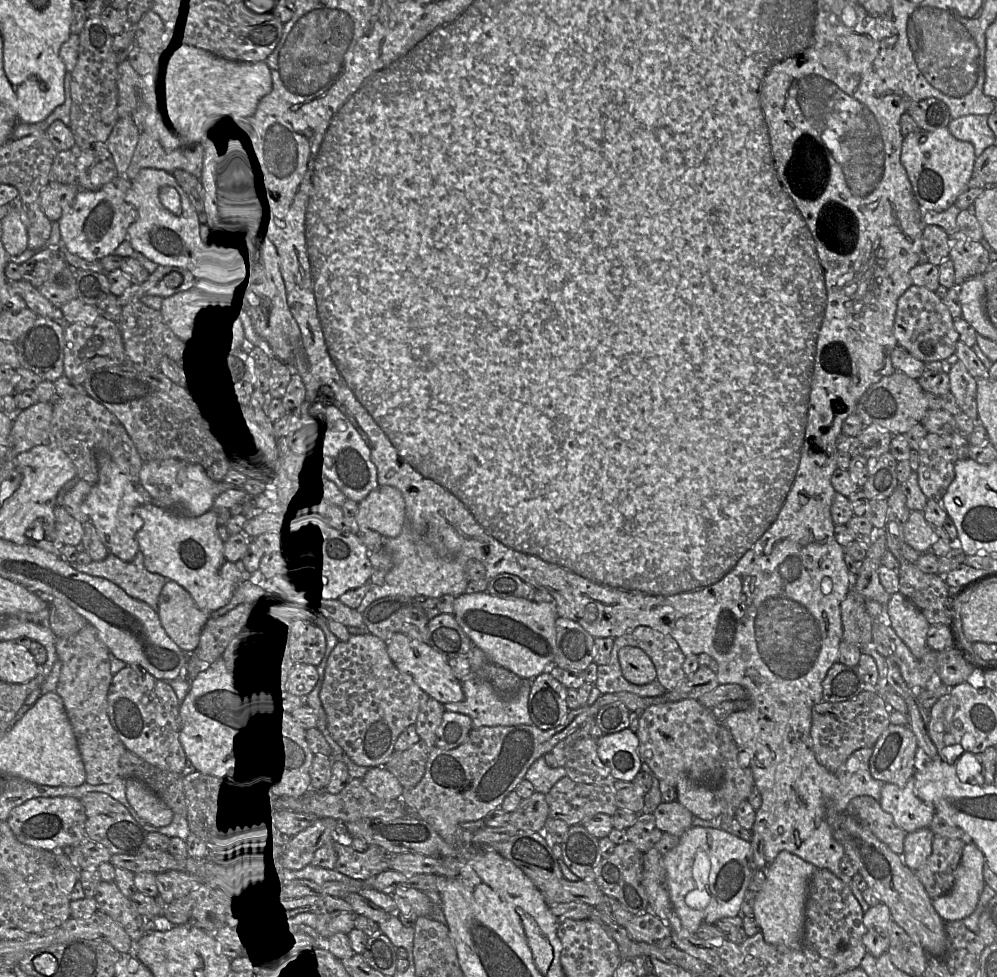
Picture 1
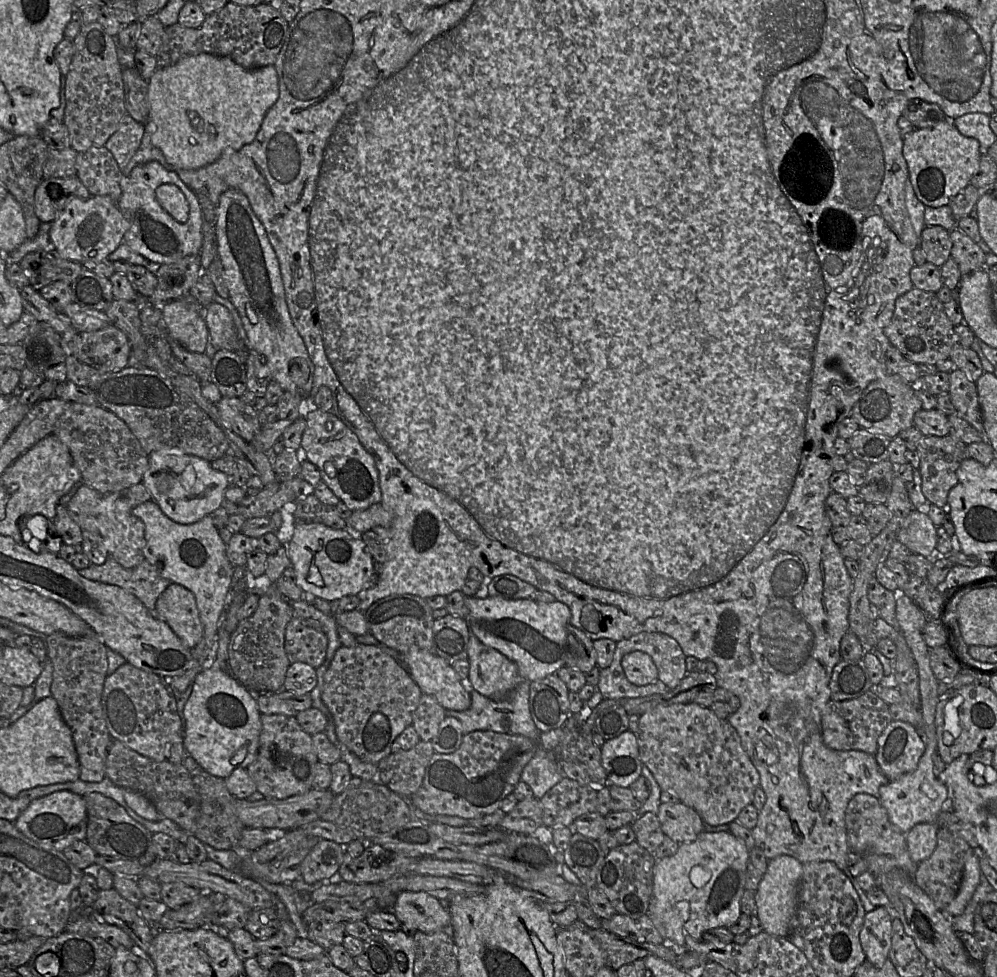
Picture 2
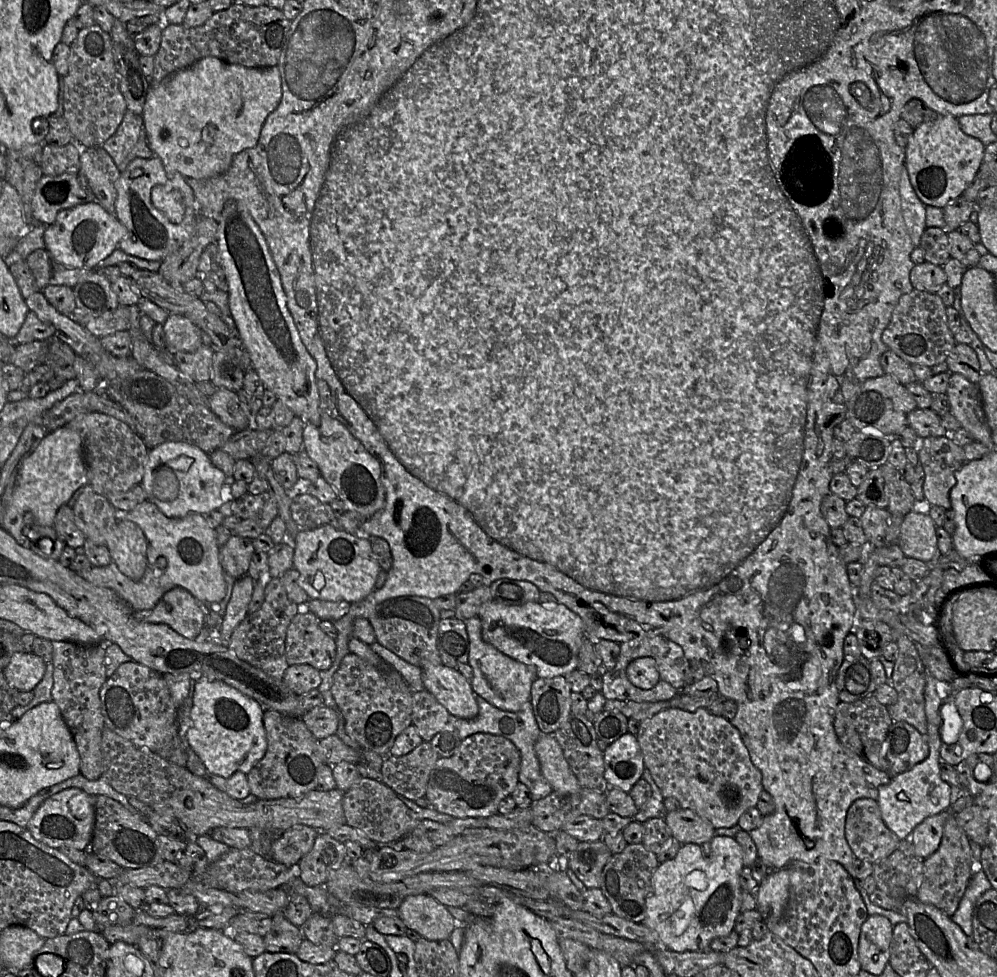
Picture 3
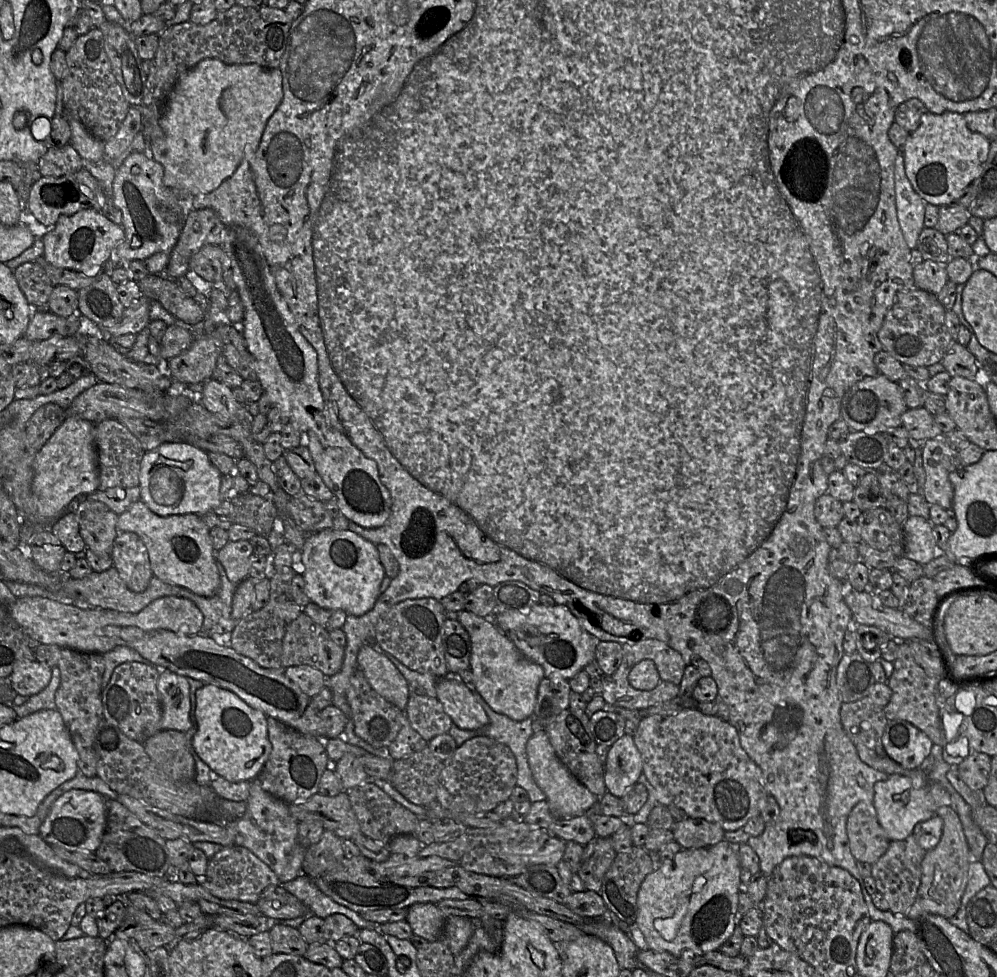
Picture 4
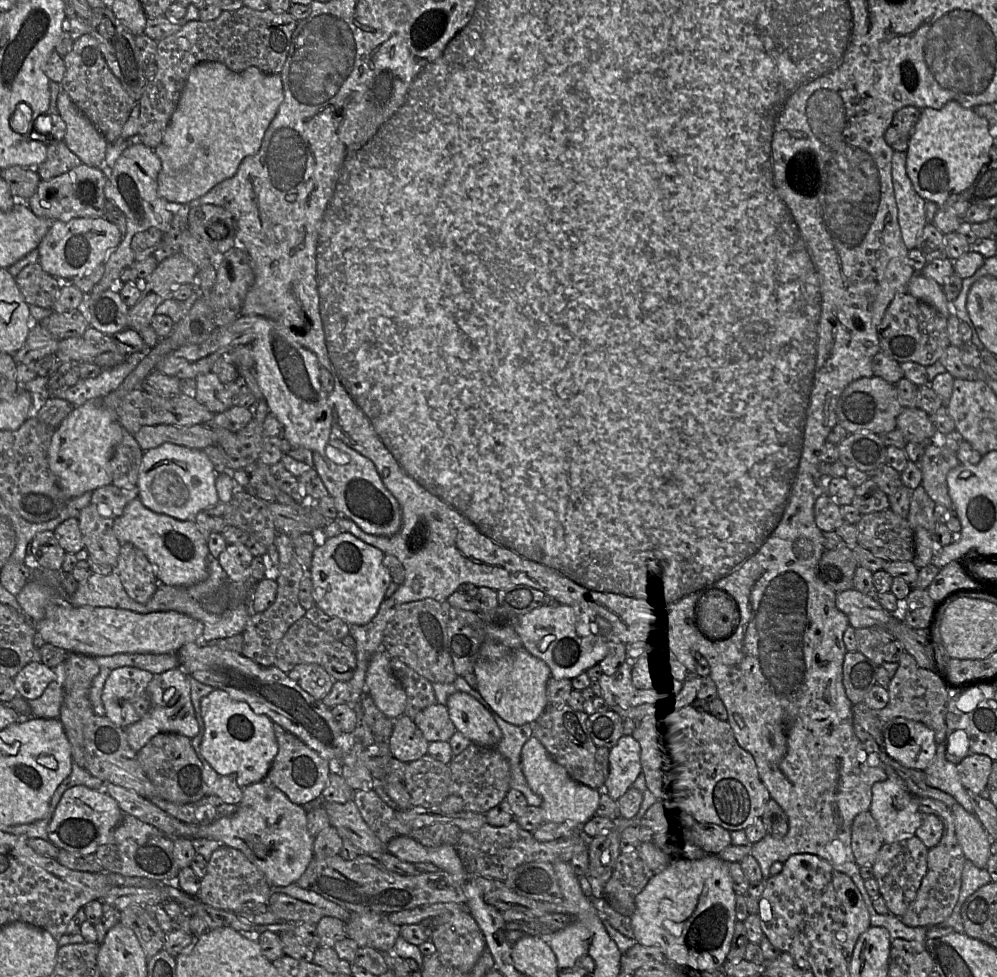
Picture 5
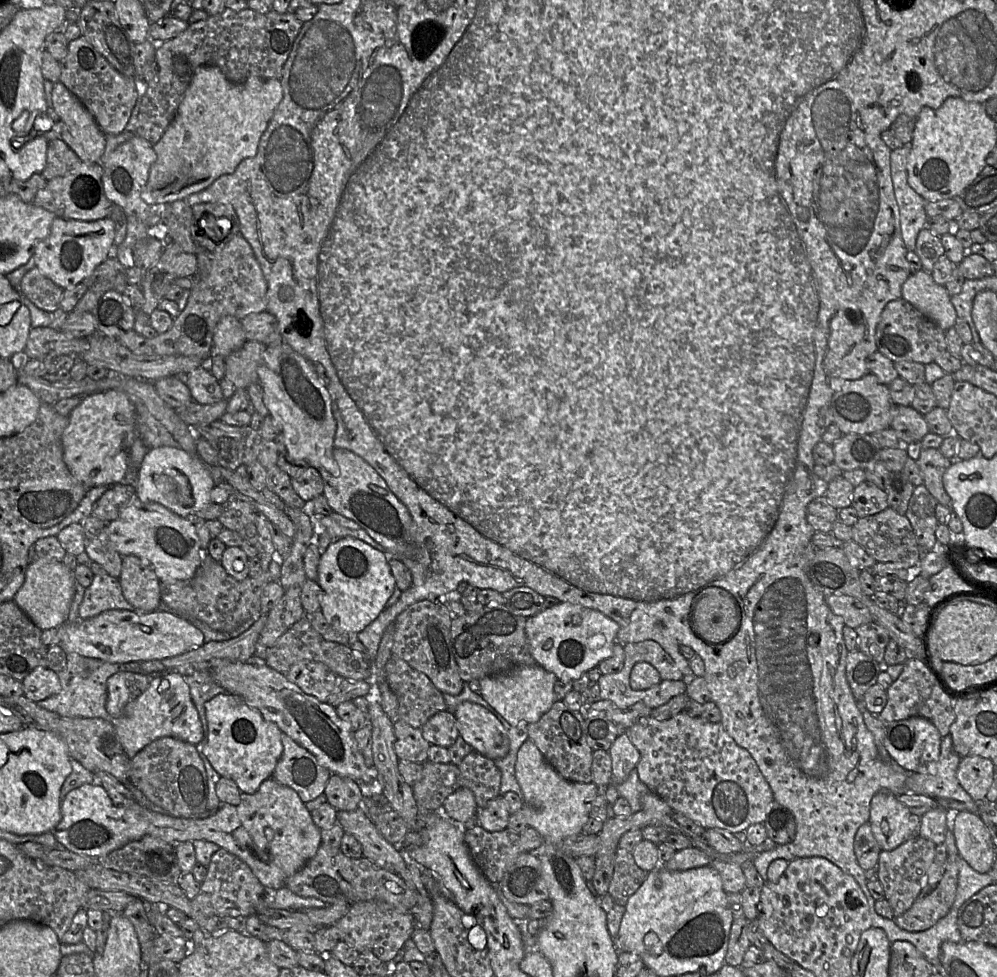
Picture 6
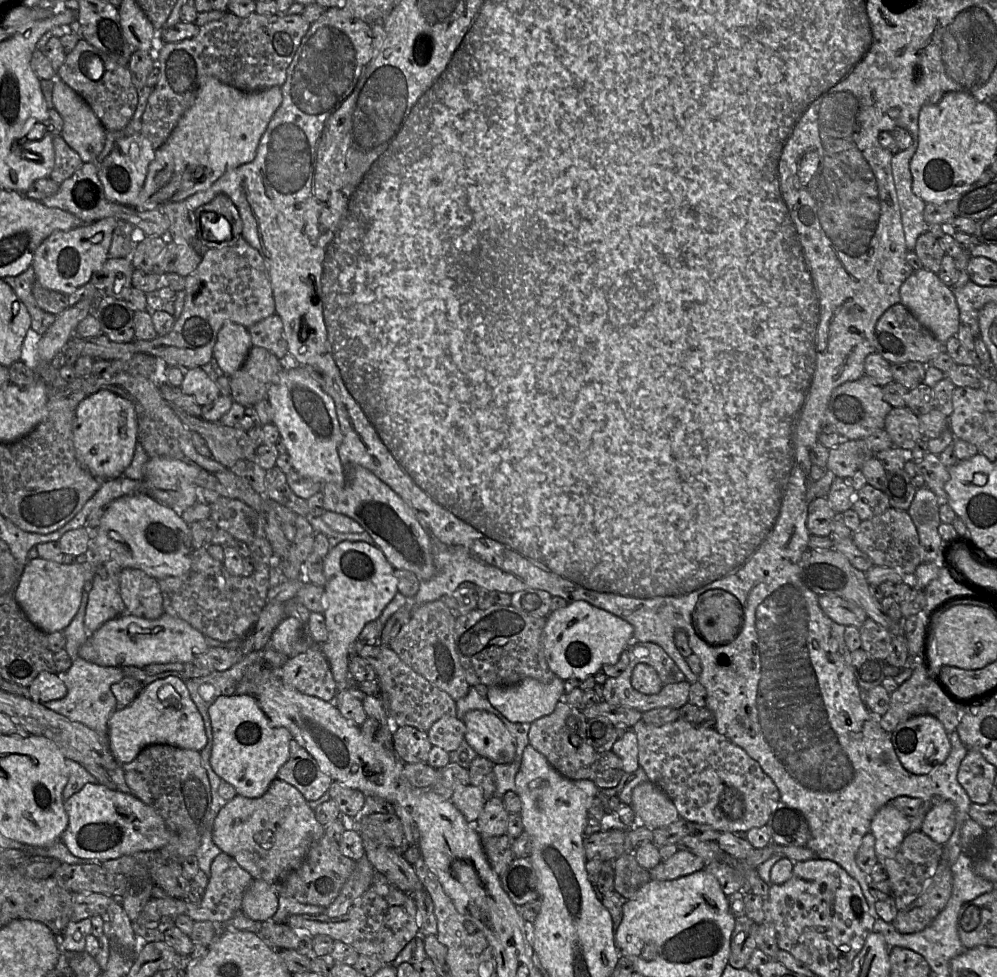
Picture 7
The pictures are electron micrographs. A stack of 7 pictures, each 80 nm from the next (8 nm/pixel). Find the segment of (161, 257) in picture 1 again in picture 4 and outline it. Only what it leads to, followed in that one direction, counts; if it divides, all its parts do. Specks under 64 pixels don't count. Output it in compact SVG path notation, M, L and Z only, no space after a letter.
M137 152L131 153L116 170L113 200L122 213L125 240L111 253L111 262L144 261L155 253L170 252L177 244L185 220L194 209L194 197L182 196L179 191L166 187L163 175L160 163Z

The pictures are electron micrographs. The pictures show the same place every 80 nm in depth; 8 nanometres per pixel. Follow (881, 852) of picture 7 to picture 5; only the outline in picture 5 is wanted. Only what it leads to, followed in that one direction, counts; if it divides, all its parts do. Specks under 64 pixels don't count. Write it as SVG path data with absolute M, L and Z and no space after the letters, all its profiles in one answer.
M890 777L883 782L873 784L870 813L878 825L884 844L900 842L915 836L924 819L924 814L918 809L917 797L901 782Z

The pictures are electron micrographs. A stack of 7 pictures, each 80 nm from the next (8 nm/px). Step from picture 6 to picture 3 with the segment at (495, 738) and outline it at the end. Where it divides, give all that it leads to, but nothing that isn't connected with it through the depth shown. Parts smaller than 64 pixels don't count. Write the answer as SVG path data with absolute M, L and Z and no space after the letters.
M443 664L424 666L421 669L424 689L451 715L463 719L473 719L477 716L479 707L470 681L457 669Z

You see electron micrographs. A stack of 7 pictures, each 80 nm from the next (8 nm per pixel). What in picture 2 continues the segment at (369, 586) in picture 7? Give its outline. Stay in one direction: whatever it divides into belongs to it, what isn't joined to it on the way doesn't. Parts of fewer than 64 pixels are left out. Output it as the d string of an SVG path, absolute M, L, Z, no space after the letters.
M288 502L279 510L282 525L276 533L281 544L287 548L297 583L305 594L330 602L344 596L358 595L367 589L373 580L377 563L361 539L362 533L332 529L322 523L296 522L295 509L296 502Z

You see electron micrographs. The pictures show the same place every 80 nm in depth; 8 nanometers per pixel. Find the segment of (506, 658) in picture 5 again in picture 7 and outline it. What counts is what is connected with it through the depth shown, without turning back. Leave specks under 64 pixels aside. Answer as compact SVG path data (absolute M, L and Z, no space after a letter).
M557 676L548 683L526 678L514 686L490 686L486 698L510 722L530 724L554 710L564 696L563 685Z

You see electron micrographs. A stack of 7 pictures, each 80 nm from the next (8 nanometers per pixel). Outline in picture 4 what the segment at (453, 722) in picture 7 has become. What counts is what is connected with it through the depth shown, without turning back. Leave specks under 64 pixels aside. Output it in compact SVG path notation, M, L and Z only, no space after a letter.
M411 693L405 714L412 728L427 742L434 737L448 733L453 722L436 697Z

